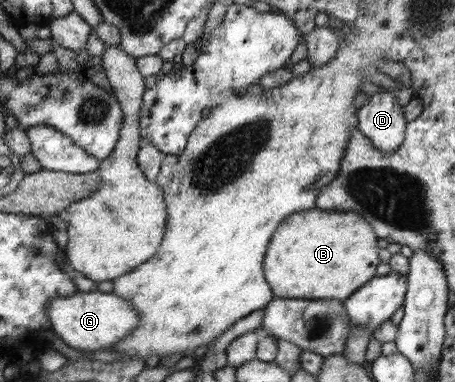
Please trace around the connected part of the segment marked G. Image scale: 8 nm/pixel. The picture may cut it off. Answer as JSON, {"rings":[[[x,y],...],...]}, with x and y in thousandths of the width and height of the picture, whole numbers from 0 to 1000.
{"rings":[[[215,757],[163,767],[152,777],[123,777],[105,798],[103,817],[114,843],[112,866],[154,908],[187,919],[244,914],[246,903],[288,880],[308,846],[305,812],[288,788]]]}

